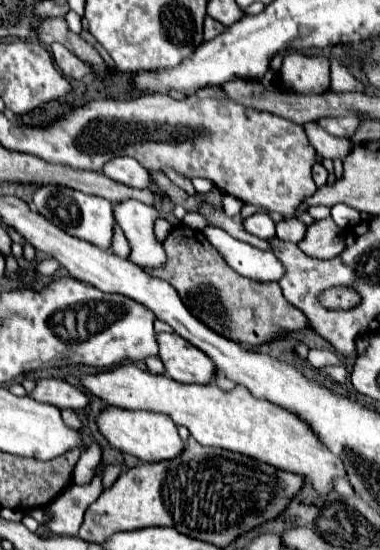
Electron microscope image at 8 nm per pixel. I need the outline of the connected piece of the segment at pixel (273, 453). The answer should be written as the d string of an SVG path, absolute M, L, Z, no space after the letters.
M120 363L96 375L80 373L78 379L84 389L108 405L166 413L176 425L184 425L200 445L236 451L264 463L272 463L284 471L304 475L318 493L332 491L332 481L336 477L344 477L344 465L340 459L336 459L328 447L316 443L316 435L304 427L304 421L274 403L252 397L244 385L236 385L232 391L222 391L214 383L186 385L170 379L168 375L144 371L136 363Z

